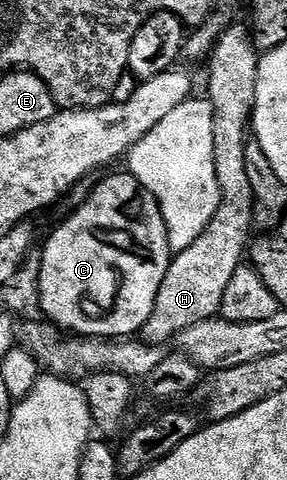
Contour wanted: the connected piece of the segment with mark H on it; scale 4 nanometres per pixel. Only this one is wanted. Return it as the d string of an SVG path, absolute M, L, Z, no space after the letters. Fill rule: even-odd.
M236 21L227 28L209 56L211 77L207 81L207 91L211 94L211 114L215 117L213 151L219 186L217 213L213 213L213 221L209 221L205 233L201 233L189 249L178 252L172 258L165 281L161 281L161 289L157 289L153 313L149 313L149 321L145 321L143 326L142 342L164 345L185 333L185 329L216 318L229 280L239 267L244 266L245 256L253 242L251 231L255 227L253 184L249 182L245 165L245 149L257 115L255 102L260 58L252 28L248 24L246 27L242 21Z

